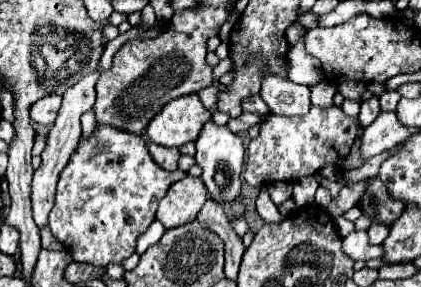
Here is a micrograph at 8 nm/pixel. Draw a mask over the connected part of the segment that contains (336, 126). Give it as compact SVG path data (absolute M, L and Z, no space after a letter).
M313 106L305 116L275 116L275 114L271 114L267 118L267 122L261 124L259 138L251 140L251 144L247 148L247 166L245 166L243 178L249 186L259 188L263 184L271 184L271 182L279 182L279 180L297 182L299 178L315 176L325 166L335 166L337 170L343 170L343 172L355 170L365 164L365 160L361 158L361 152L359 152L361 134L363 134L361 122L353 116L347 116L339 106L329 106L329 108Z

